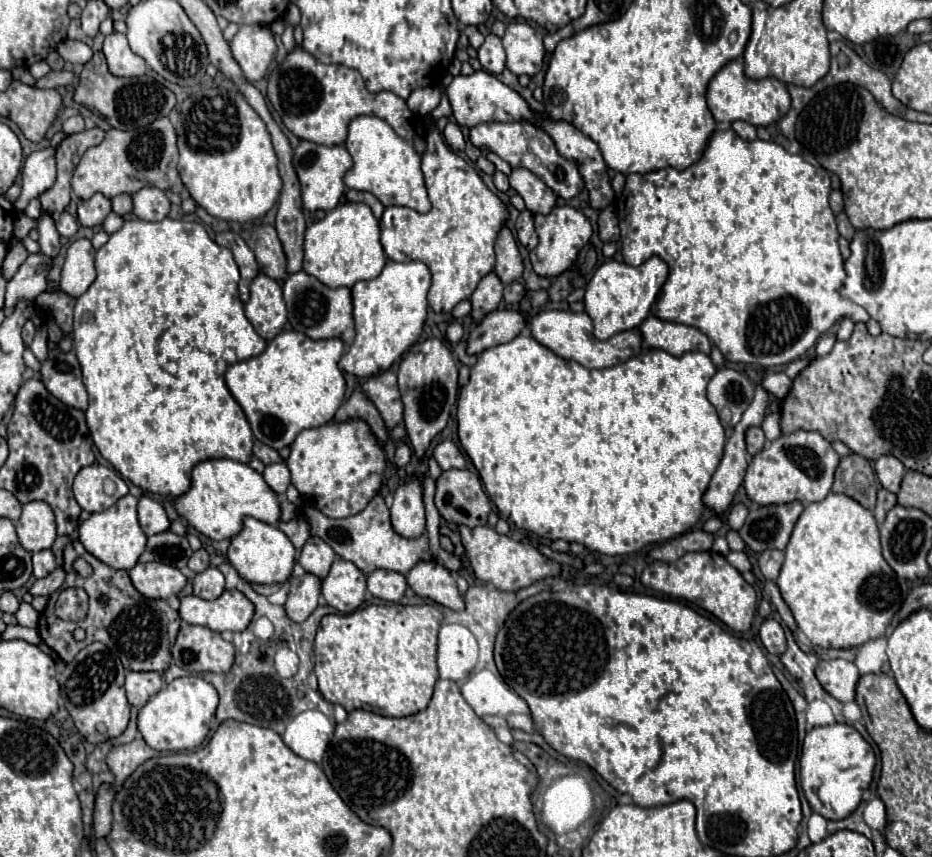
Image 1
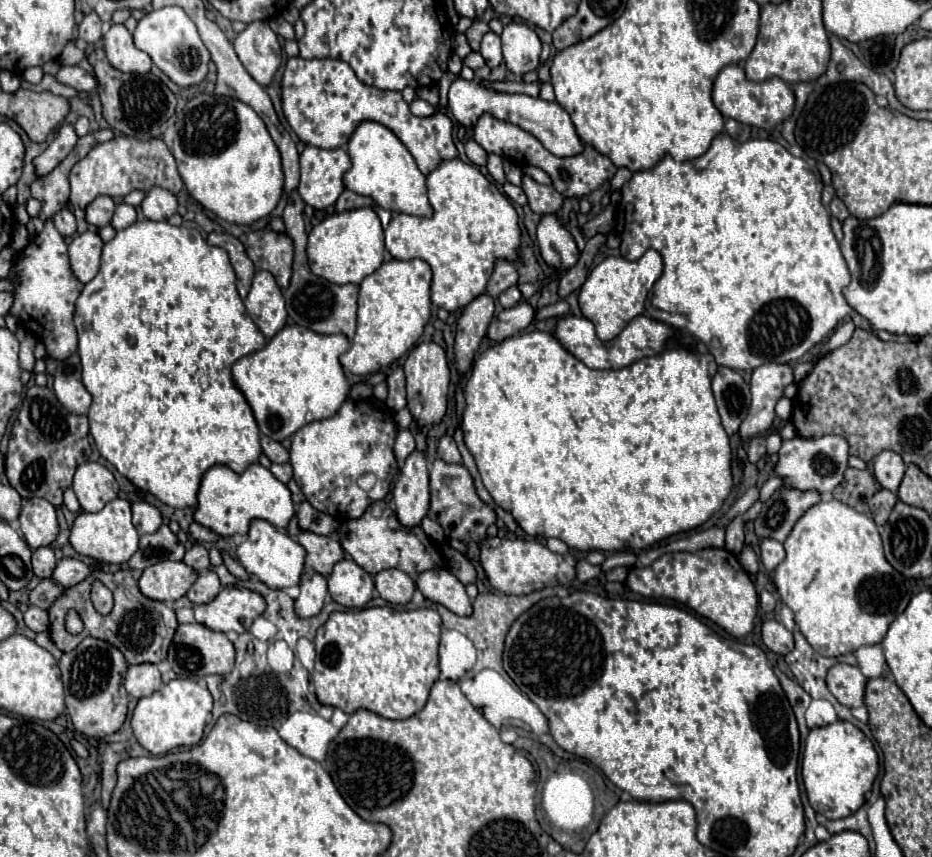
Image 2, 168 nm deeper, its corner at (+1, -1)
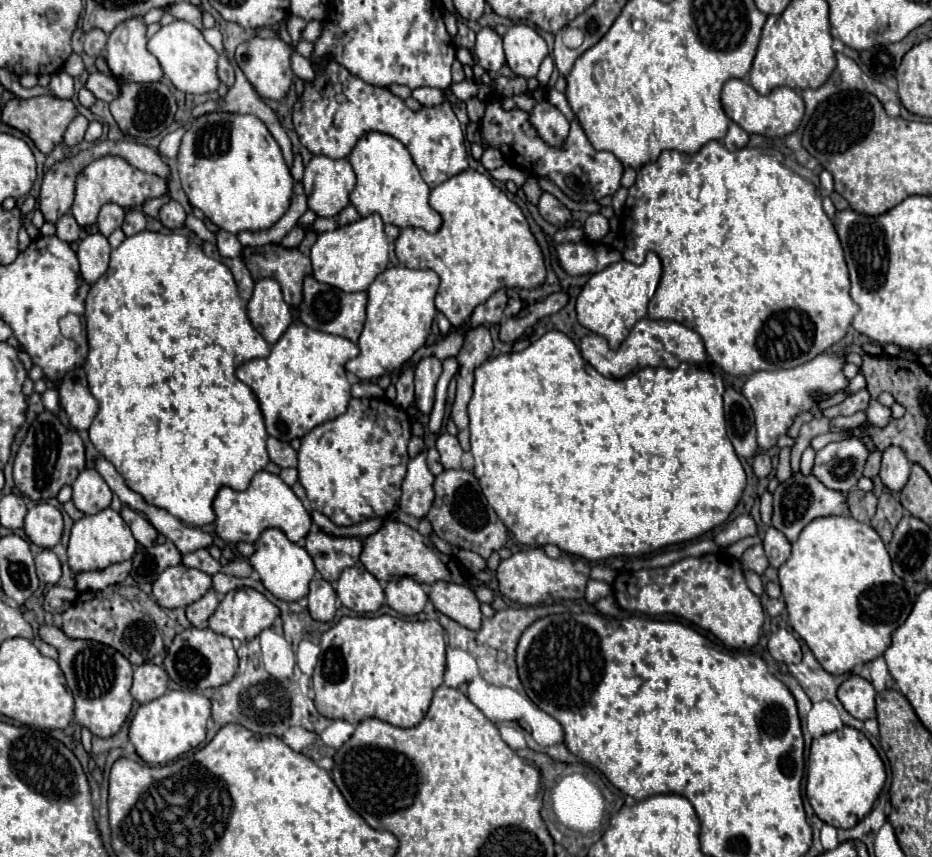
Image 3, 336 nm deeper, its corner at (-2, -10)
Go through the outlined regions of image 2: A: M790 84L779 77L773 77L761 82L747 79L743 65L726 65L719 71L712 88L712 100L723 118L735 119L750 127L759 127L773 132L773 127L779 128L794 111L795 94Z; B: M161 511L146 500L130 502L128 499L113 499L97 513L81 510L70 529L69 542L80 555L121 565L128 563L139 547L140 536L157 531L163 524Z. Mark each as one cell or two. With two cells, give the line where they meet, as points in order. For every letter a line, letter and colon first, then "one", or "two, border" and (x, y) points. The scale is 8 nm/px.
A: one
B: two, border (132, 503), (131, 520), (134, 528), (140, 535)

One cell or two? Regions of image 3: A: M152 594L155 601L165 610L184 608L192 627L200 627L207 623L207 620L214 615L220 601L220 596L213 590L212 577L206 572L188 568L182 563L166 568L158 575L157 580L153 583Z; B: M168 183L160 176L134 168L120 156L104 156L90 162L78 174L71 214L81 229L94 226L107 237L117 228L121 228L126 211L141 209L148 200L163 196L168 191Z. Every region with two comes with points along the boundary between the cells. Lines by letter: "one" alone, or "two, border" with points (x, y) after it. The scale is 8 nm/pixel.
A: two, border (212, 589), (208, 589), (198, 599), (184, 608)
B: two, border (125, 211), (114, 201), (107, 202), (99, 210), (95, 226)

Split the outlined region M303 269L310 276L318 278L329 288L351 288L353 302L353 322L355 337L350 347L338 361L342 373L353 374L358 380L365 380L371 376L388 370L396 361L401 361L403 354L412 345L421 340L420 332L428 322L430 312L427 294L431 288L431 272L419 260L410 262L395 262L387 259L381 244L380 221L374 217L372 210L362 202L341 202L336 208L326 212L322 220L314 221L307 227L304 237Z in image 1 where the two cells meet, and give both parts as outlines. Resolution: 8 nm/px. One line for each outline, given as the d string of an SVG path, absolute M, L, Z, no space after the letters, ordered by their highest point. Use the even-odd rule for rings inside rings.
M341 202L326 212L322 220L307 227L304 237L303 269L329 288L351 288L356 282L371 280L384 269L387 256L381 244L380 221L362 202Z
M387 259L378 277L356 282L351 287L355 337L338 361L342 373L353 374L362 381L385 372L394 362L401 361L403 354L423 336L420 332L424 320L426 325L429 320L427 294L430 288L431 272L419 260L402 263Z

